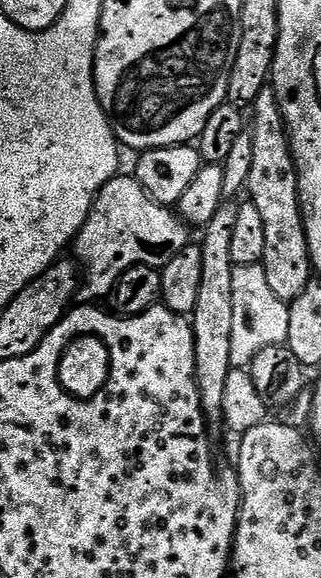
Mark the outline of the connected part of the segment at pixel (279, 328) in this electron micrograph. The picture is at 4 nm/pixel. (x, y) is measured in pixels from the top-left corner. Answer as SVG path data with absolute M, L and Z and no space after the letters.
M262 265L236 266L233 272L233 336L229 344L232 367L250 367L257 352L284 345L289 336L290 311L290 305L277 300L275 293L270 290Z

